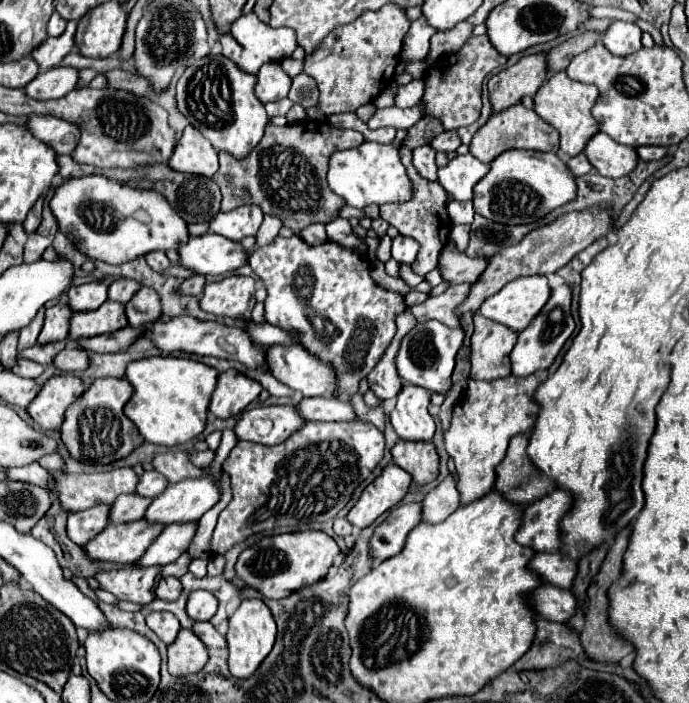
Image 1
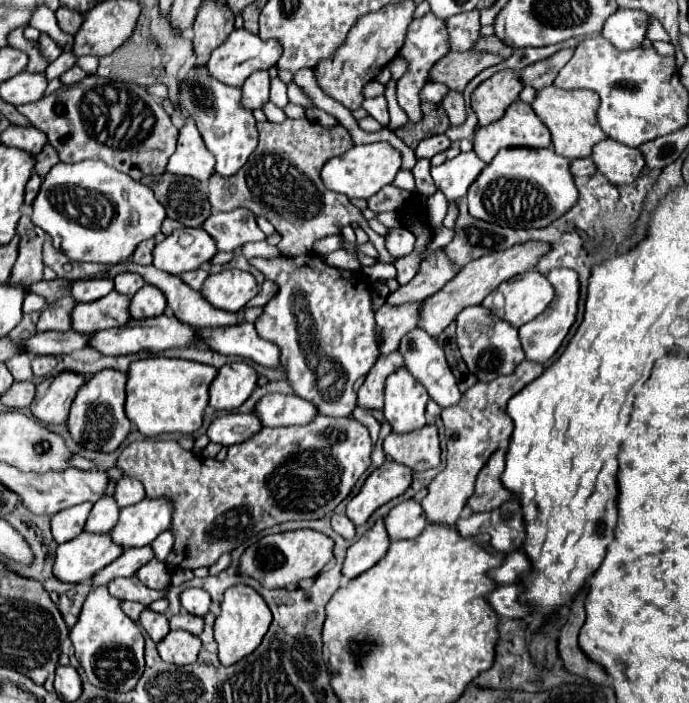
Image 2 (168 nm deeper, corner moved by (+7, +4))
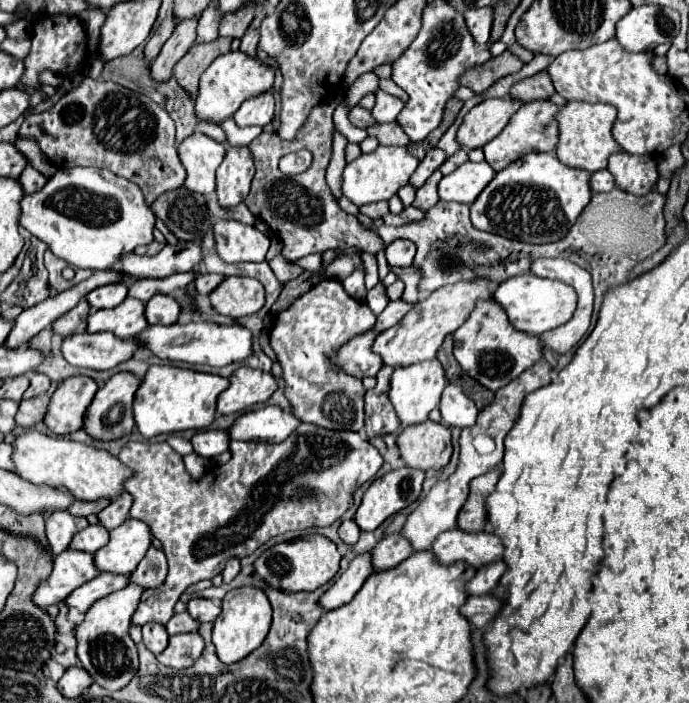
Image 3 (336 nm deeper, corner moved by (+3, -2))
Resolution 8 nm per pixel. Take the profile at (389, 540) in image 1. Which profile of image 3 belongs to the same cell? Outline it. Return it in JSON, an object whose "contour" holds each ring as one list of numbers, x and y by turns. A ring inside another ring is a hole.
{"contour":[[371,553,357,555,351,561,349,569,319,597,319,605,323,607,323,611,331,611,347,605,365,583,367,569,371,569]]}

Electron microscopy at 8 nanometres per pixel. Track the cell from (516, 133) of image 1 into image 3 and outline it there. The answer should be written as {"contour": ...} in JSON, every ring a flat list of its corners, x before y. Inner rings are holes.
{"contour":[[551,101,523,103,521,109,511,117,507,127,483,147,485,161,493,167,493,171,501,171,513,161,521,159,521,155,527,155,533,151,543,151,543,153,555,151,557,141,559,141,559,125,557,125,555,115,557,115,557,105]]}

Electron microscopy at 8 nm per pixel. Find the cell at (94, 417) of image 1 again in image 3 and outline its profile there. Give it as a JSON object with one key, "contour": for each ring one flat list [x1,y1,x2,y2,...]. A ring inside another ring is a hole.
{"contour":[[121,371,121,373,115,373,95,395,93,403,89,405,87,409,87,415,85,415,85,431,95,437,95,439,101,439,101,441,113,441,113,439,119,439,127,433,131,433,133,425,135,425,135,419,133,419,133,395,135,391,139,389,141,385,141,379,129,371]]}

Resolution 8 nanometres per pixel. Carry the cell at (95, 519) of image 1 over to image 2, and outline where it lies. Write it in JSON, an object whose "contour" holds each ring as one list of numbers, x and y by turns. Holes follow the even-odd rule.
{"contour":[[81,503,79,507,69,507,67,511,59,511,59,515,51,517,51,533,57,543,65,543,75,539,83,529,85,521,91,513,93,503]]}

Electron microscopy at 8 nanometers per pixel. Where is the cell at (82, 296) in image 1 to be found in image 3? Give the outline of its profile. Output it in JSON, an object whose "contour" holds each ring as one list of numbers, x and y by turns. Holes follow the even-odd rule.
{"contour":[[111,283,91,291,87,295,87,301,91,309,109,309,109,307,117,307,127,297,127,291,129,291,127,283]]}

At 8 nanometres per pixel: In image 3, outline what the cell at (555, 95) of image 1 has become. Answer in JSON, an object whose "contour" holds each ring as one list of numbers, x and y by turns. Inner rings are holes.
{"contour":[[569,101,563,109,557,113,559,121,559,145,557,145,557,159,565,163,567,167,583,169,589,173,595,173,599,169,607,167,607,159,613,153,621,153,623,149,613,139,613,125,617,119,617,111,611,105,603,103,583,103,583,101]]}

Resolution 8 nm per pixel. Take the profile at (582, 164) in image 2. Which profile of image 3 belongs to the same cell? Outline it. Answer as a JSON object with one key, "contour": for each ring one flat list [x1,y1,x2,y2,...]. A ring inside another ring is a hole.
{"contour":[[607,169,593,173,593,175,591,175,591,189,593,189,595,193,607,193,607,191,615,189,615,179,613,179,613,175,611,175]]}

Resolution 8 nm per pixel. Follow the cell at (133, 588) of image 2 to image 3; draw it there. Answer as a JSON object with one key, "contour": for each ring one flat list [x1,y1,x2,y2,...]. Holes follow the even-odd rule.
{"contour":[[301,423,283,443,277,445,233,441,231,453,233,455,229,463,219,465,217,471,209,469,199,481,193,481,183,465,183,457,175,453,167,443,129,441,121,449,119,459,123,461,123,465,135,471,135,477,131,477,131,481,127,481,125,485,125,489,133,495,131,517,145,521,151,527,153,537,163,543,169,567,163,585,147,589,143,593,141,603,135,615,131,617,133,625,145,625,149,621,165,625,171,619,173,607,183,595,183,591,201,579,213,579,215,575,219,575,233,555,239,557,239,553,253,553,271,537,293,529,333,525,353,505,353,491,361,487,367,479,373,479,373,475,385,463,379,451,359,433,329,431,309,423]]}

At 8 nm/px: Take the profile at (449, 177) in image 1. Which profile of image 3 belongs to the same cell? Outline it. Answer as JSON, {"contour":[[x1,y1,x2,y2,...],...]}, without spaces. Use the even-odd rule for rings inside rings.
{"contour":[[487,161,483,163,463,163,451,175,443,177,439,183,439,197,443,201,455,201,471,205,479,193,489,185,495,171]]}

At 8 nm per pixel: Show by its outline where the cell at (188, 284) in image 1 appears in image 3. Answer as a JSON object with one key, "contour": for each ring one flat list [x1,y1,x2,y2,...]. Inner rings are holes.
{"contour":[[205,273,201,277,197,277,195,285,197,285,197,291,199,295,209,295,215,287,221,285,221,281,225,279,225,275,213,275,213,273]]}

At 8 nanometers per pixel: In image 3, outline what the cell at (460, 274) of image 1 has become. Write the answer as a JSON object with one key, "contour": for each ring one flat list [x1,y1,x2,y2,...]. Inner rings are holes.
{"contour":[[397,299,397,301,389,301,387,307,379,313,377,323,371,327,371,331,381,333,381,331,385,331,385,329,397,325,397,323,403,319,403,315,405,315,411,307,413,307,413,305,407,305,407,303,401,301,401,299]]}

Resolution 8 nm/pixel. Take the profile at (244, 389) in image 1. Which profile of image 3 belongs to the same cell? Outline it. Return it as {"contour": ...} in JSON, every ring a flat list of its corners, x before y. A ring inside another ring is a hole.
{"contour":[[239,367,231,377,231,385,217,399,217,411,221,415,245,411,257,403,265,403,277,389,277,381,271,373]]}

